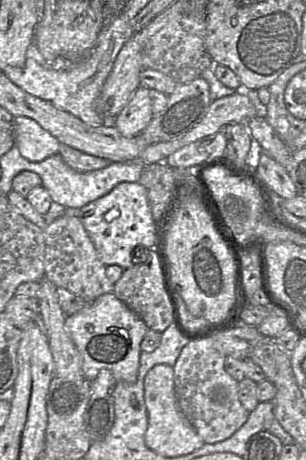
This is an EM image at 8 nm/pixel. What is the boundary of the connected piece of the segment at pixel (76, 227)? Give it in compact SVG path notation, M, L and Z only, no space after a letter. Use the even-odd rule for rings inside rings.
M62 215L48 223L45 235L44 277L56 287L63 287L92 302L105 293L112 293L114 283L106 275L106 266L99 260L94 244L81 220L76 216Z

